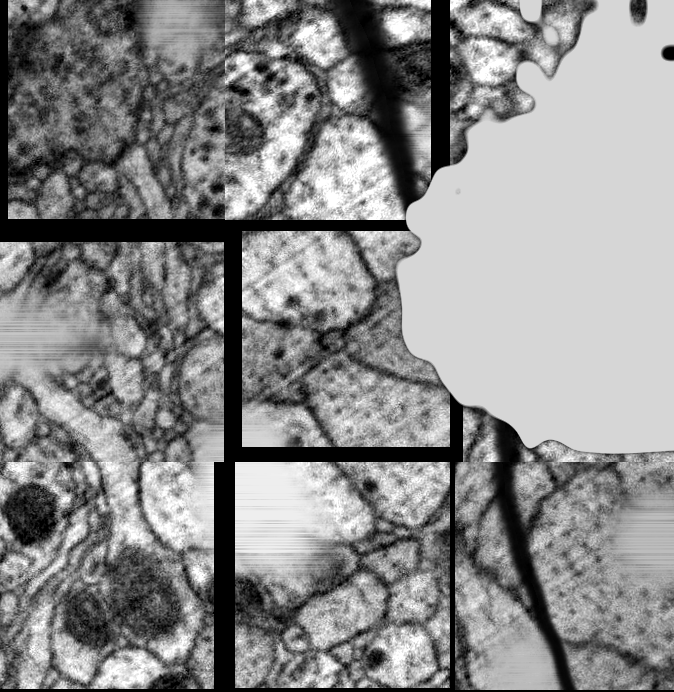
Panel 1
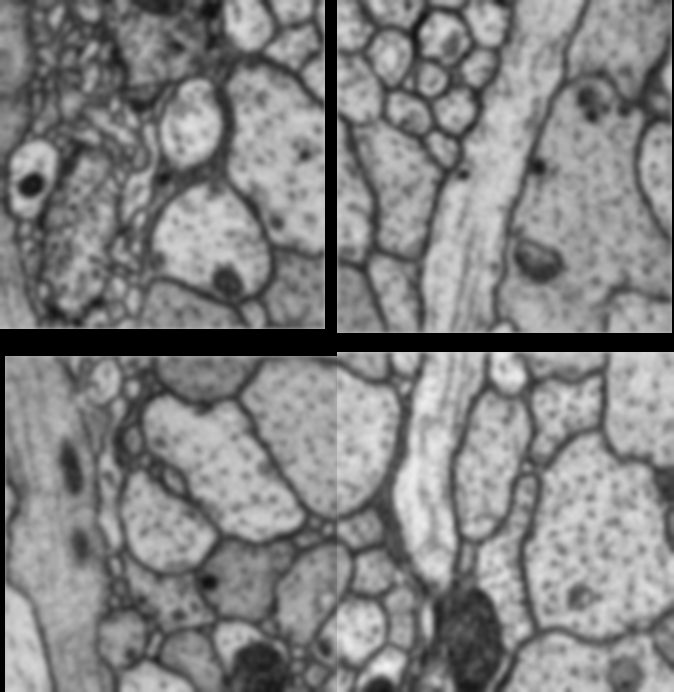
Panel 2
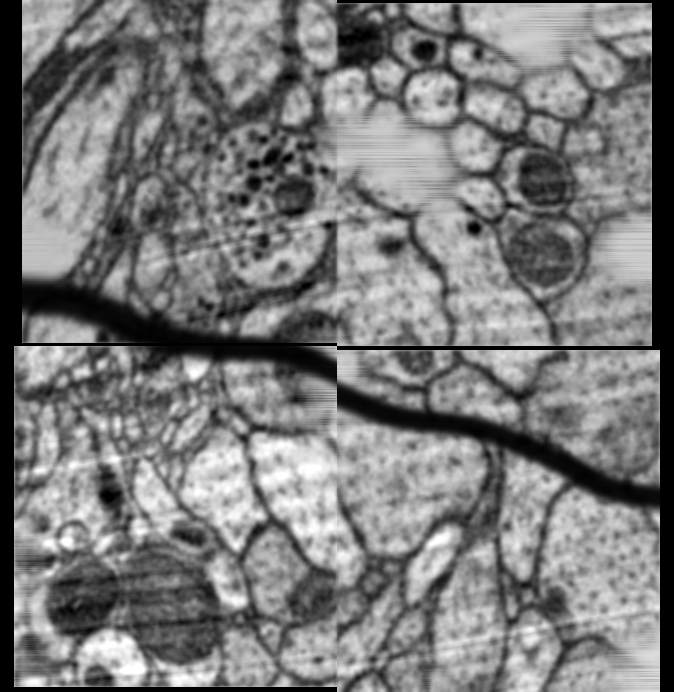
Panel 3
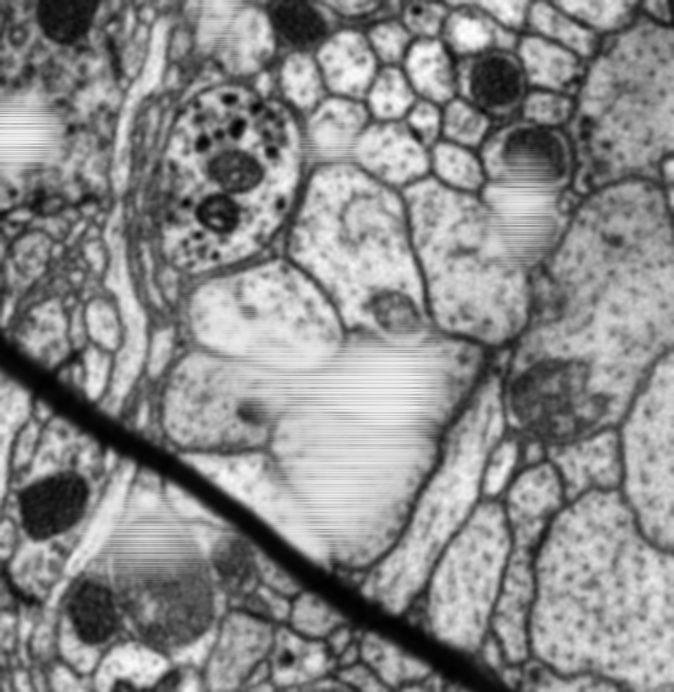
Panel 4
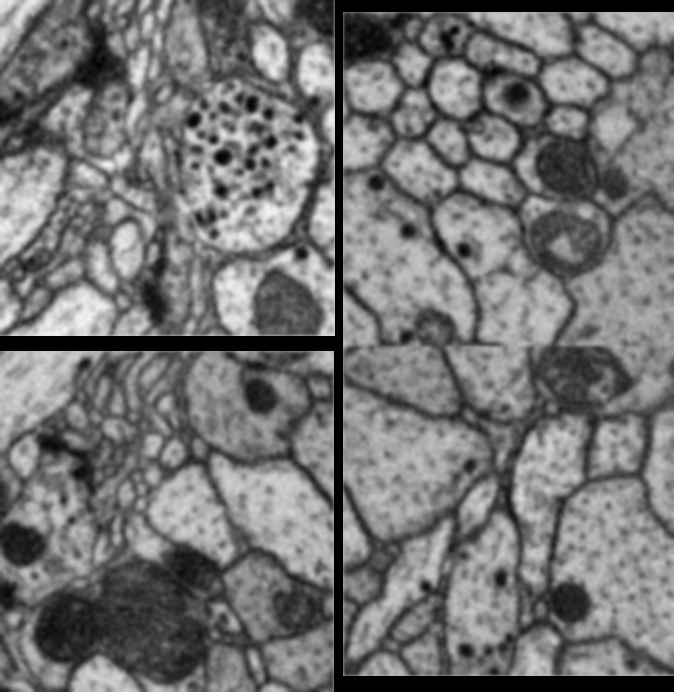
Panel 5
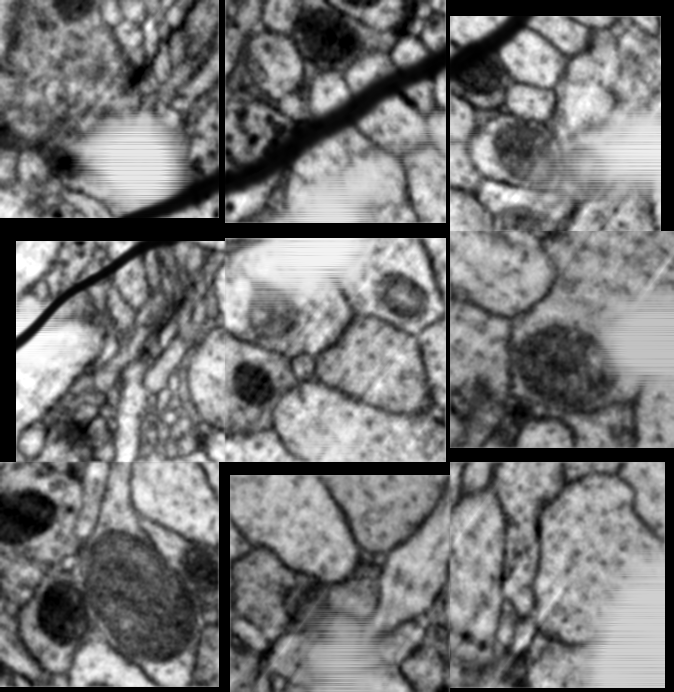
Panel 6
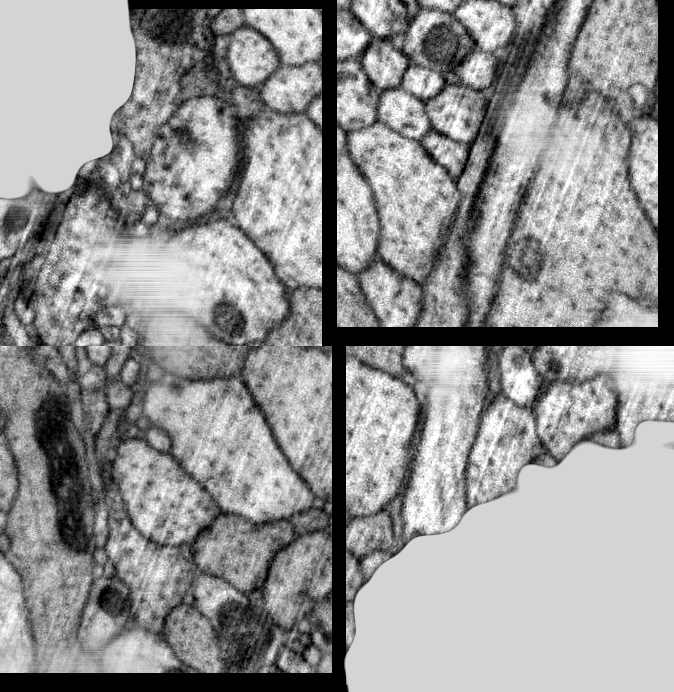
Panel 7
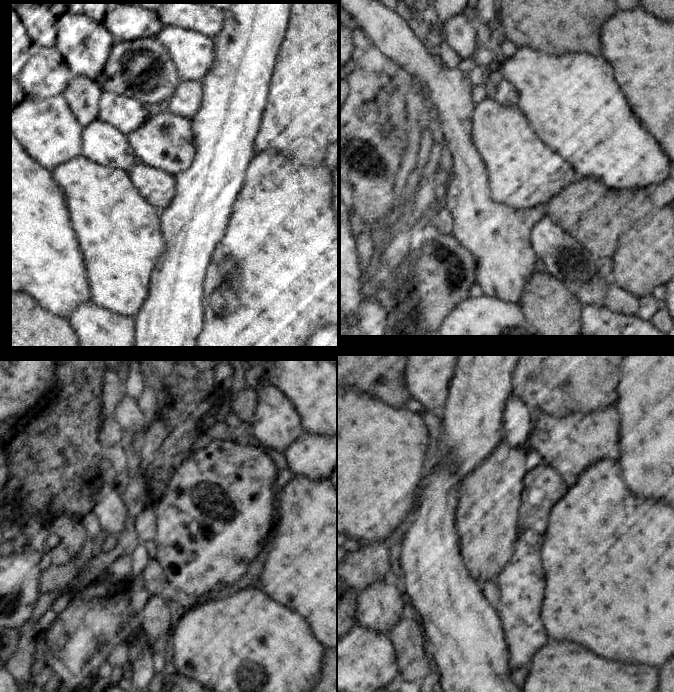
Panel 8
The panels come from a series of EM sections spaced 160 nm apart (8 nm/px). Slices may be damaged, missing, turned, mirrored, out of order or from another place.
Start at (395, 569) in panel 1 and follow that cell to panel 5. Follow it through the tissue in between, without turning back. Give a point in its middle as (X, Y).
(362, 586)

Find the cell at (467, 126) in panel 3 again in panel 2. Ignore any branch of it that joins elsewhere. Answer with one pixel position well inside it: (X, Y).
(432, 81)

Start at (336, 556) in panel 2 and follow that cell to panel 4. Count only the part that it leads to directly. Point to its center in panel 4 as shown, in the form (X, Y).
(318, 612)

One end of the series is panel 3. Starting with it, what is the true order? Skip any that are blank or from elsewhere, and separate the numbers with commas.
3, 5, 6, 4, 1, 8, 7, 2

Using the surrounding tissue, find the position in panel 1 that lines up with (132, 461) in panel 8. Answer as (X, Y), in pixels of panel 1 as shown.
(159, 81)

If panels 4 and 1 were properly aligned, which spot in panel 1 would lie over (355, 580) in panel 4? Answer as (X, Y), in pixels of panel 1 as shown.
(405, 540)

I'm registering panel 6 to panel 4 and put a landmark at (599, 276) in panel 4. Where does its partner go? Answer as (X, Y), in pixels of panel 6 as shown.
(599, 247)

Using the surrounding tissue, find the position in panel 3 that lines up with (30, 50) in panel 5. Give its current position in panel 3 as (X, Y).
(51, 68)

